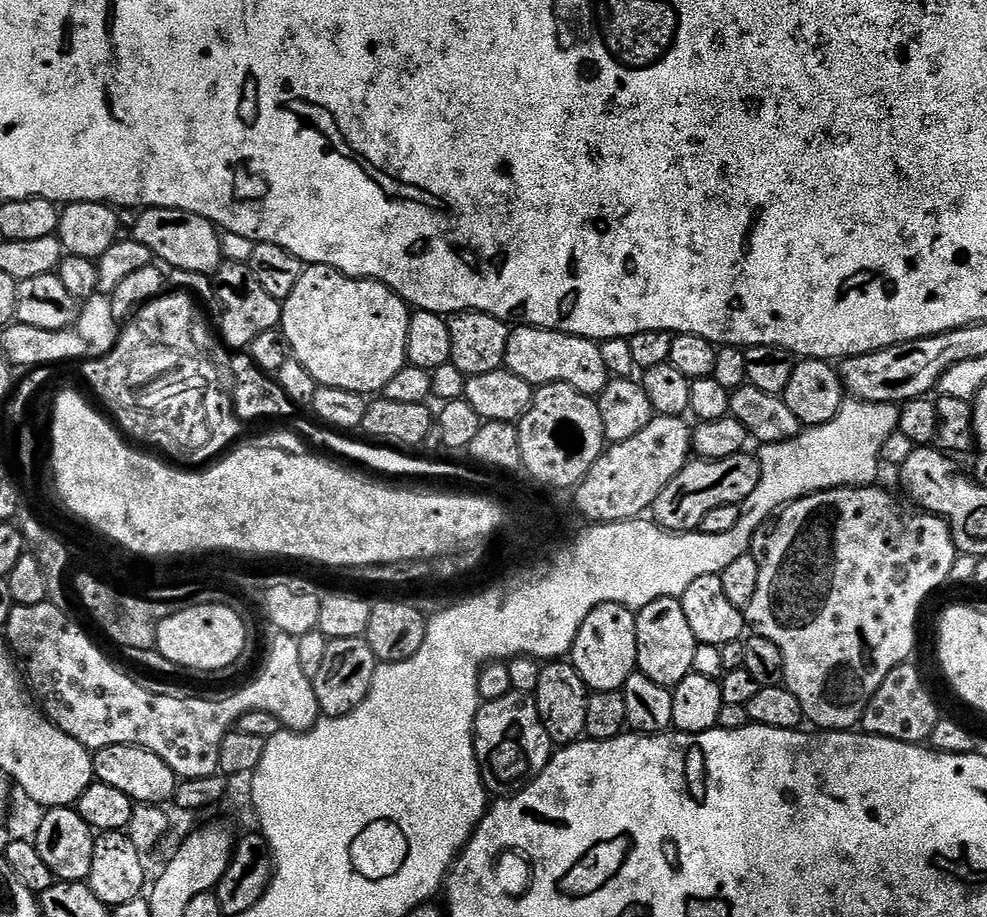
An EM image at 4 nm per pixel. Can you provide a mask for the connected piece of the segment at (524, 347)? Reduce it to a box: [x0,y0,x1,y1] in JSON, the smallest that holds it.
[504,324,610,397]

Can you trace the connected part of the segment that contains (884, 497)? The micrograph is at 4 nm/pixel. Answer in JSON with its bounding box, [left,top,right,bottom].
[746,486,957,732]

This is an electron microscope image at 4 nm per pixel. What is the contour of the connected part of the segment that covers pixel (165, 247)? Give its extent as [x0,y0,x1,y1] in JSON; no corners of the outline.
[130,208,224,277]

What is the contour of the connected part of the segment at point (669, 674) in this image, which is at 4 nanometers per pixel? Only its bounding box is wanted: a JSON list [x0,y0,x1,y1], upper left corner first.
[635,597,699,688]

